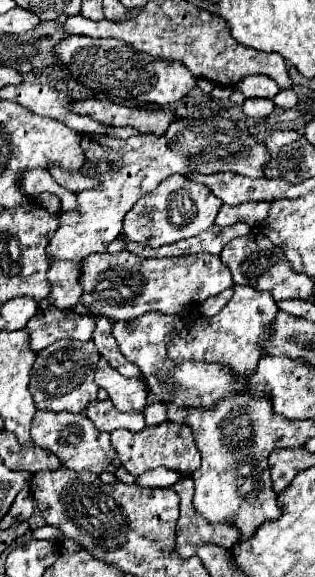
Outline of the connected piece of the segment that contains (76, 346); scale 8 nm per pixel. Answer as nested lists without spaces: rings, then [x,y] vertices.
[[[55,341],[47,349],[37,353],[29,389],[35,397],[35,407],[43,411],[69,411],[81,413],[85,407],[97,399],[97,383],[93,381],[93,371],[99,361],[99,351],[93,341]]]

